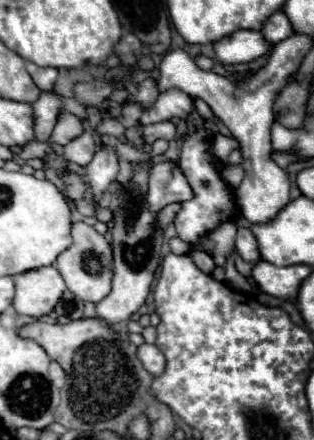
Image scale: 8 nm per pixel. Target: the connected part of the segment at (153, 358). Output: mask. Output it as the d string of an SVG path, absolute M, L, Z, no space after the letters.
M141 344L137 348L137 356L141 358L141 364L145 366L145 370L153 376L163 374L165 370L165 356L161 354L161 350L157 350L155 344Z

